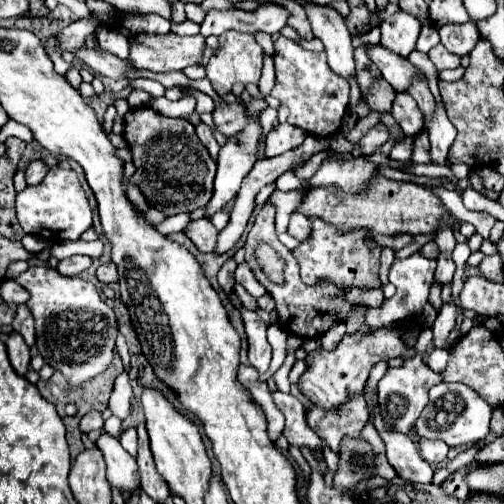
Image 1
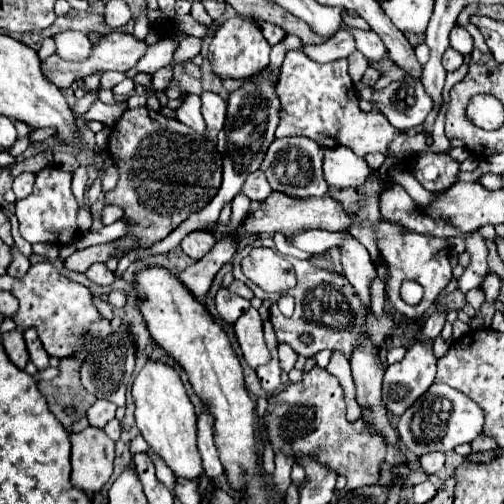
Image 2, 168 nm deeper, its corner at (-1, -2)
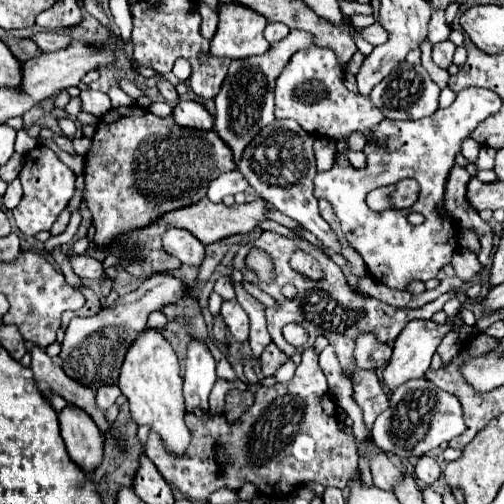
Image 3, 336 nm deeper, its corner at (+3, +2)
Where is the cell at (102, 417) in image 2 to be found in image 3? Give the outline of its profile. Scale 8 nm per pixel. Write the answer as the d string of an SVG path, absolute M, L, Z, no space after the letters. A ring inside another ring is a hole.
M103 385L103 387L99 387L99 391L97 391L97 405L99 405L99 409L105 411L107 407L111 407L117 401L119 395L121 395L121 389L117 385Z

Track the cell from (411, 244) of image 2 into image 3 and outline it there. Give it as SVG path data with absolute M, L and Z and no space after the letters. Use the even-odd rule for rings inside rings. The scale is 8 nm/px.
M469 87L457 95L447 107L439 109L421 121L391 121L383 119L371 129L371 139L363 149L367 157L365 169L333 165L329 171L317 171L313 185L315 197L327 199L341 221L341 229L349 245L363 257L367 271L379 283L391 289L407 289L411 281L427 281L437 277L439 269L451 263L453 253L459 247L457 227L447 221L437 209L445 209L445 183L455 165L455 155L461 151L461 141L487 117L499 111L499 97L481 87ZM401 179L415 179L421 187L419 199L409 209L385 209L373 211L367 207L365 197L369 191L385 185L393 185ZM411 211L425 215L425 223L413 227L407 221Z

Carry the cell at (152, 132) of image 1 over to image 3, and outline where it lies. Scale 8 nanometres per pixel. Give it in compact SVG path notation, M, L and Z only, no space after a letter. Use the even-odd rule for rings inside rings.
M137 105L107 111L97 123L83 171L83 199L97 231L97 249L105 249L123 231L145 227L167 211L199 201L215 177L233 169L233 153L215 131L185 129L171 117L159 119Z

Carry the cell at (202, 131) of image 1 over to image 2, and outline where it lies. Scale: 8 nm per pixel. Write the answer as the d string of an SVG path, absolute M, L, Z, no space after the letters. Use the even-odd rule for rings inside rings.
M187 95L183 105L177 109L177 119L197 131L199 135L207 135L207 127L201 115L201 99L199 95Z

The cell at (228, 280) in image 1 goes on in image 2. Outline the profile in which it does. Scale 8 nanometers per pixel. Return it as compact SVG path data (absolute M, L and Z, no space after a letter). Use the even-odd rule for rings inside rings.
M221 287L217 297L215 297L215 303L217 303L217 311L219 315L227 321L227 323L235 323L239 319L241 313L245 313L251 303L235 293L231 293L227 287Z

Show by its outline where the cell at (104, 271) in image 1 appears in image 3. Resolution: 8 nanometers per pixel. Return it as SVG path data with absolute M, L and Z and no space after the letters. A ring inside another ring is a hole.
M89 255L73 257L69 263L71 263L71 269L75 271L75 275L83 281L99 281L103 277L103 265Z

